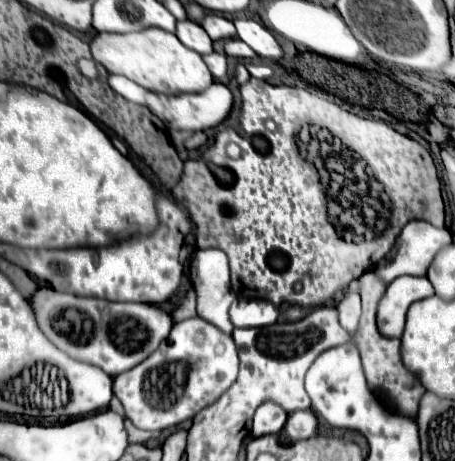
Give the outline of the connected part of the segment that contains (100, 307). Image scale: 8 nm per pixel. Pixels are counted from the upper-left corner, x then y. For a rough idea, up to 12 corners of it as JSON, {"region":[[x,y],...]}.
{"region":[[39,287],[27,303],[71,359],[119,375],[171,331],[159,307]]}

